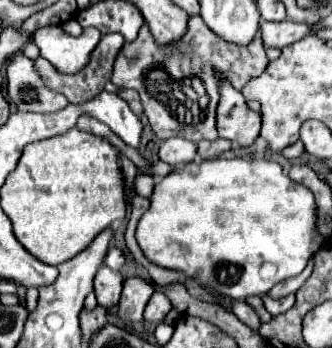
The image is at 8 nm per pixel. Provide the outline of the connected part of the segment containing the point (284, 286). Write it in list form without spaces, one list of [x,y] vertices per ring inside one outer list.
[[[311,258],[311,262],[305,266],[305,270],[303,270],[299,276],[289,278],[289,280],[279,282],[277,286],[273,286],[273,288],[269,290],[269,296],[273,296],[273,298],[281,298],[281,296],[287,296],[287,294],[297,292],[297,290],[303,286],[303,282],[311,276],[311,272],[313,272],[313,258]]]

